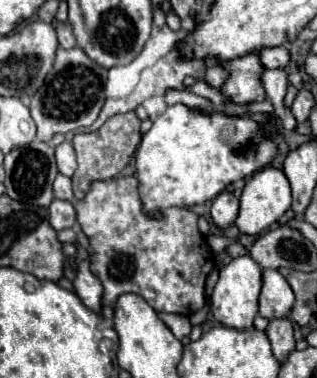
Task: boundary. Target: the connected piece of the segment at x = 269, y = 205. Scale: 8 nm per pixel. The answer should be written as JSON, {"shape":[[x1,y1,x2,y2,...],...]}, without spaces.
{"shape":[[265,167,261,171,257,171,243,187,243,195,241,195,241,209,239,209,239,217,235,221,235,225,239,227,241,233,247,235,259,235,261,231,269,229,273,223,277,223,283,213,291,207,291,187,289,187,289,179,285,177,283,171,275,169,275,167]]}

